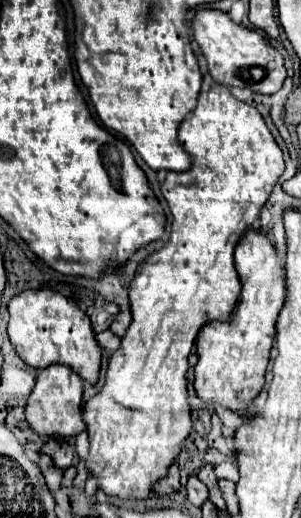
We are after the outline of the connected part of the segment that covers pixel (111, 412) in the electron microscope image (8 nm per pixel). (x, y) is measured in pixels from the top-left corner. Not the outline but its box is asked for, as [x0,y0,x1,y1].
[84,83,284,499]

